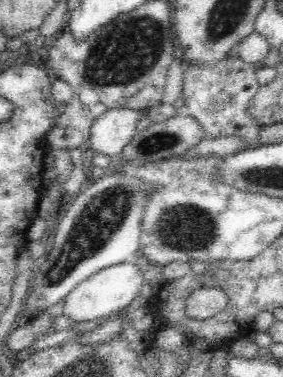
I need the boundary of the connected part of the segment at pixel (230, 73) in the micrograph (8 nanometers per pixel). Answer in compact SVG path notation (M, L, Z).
M235 51L211 66L184 65L183 90L180 94L185 101L183 111L202 126L206 138L235 135L247 139L246 150L257 148L260 146L258 133L262 127L252 114L248 114L248 103L256 95L260 86L256 73L257 69L254 64L240 59Z

